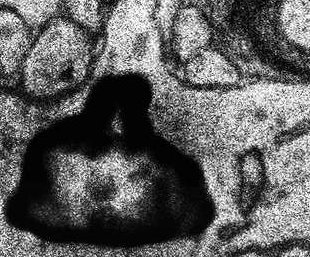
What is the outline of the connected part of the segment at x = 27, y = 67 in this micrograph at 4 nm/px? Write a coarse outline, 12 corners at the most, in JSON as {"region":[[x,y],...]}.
{"region":[[56,17],[32,34],[22,94],[52,99],[91,74],[92,36]]}

